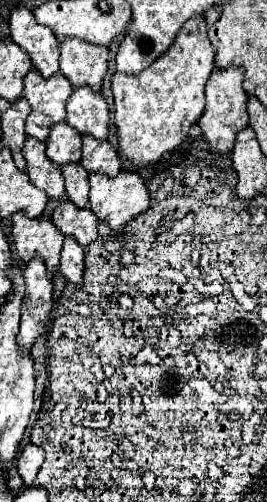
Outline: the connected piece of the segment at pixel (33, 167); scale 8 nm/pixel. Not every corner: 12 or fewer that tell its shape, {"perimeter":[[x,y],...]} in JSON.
{"perimeter":[[25,140],[23,156],[33,186],[49,200],[65,196],[61,170],[45,144]]}

